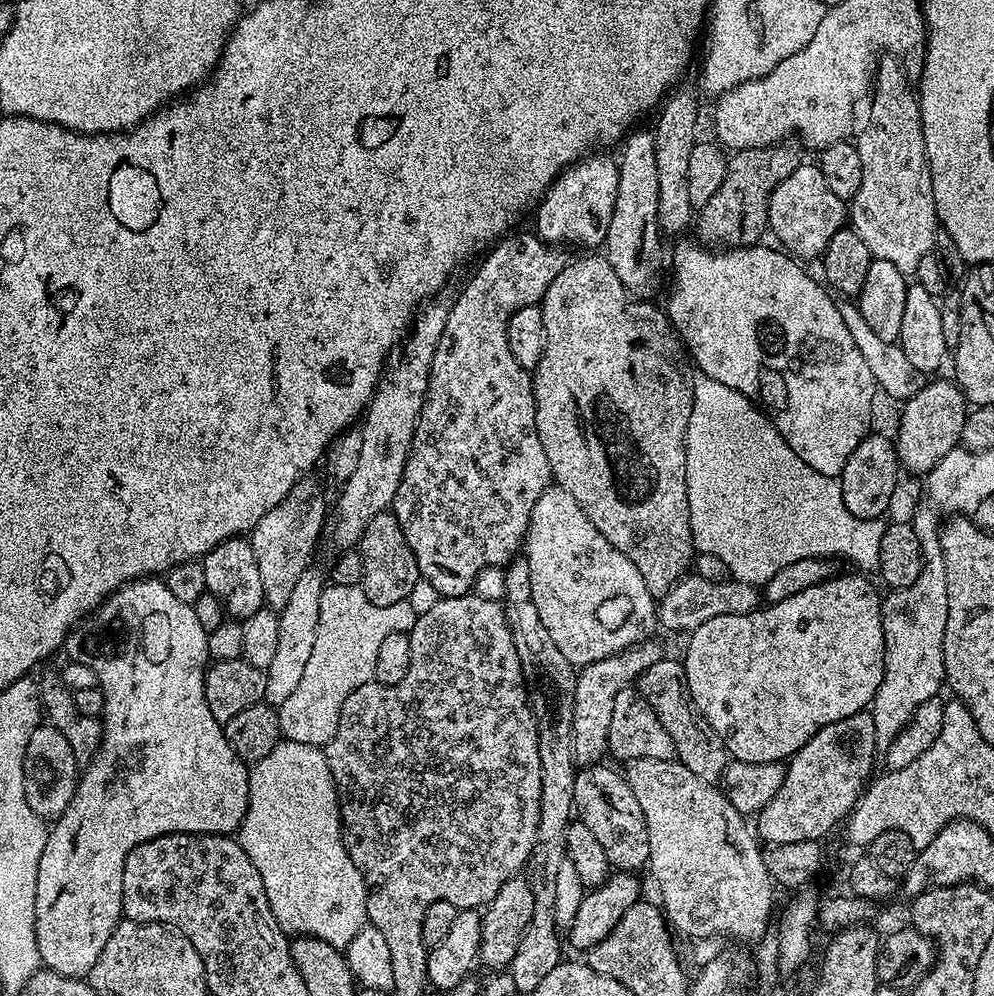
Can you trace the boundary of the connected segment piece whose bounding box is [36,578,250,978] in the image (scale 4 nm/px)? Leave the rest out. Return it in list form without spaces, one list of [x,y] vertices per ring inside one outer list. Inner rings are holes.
[[[141,578],[132,580],[129,584],[123,584],[116,592],[113,592],[99,608],[95,609],[87,618],[79,621],[76,627],[68,633],[68,637],[64,640],[62,649],[63,655],[68,660],[77,660],[86,666],[90,666],[90,670],[96,672],[96,683],[101,692],[104,694],[104,710],[102,713],[102,731],[100,733],[100,749],[92,756],[89,764],[83,765],[82,771],[79,773],[76,789],[74,790],[74,798],[70,798],[70,806],[66,806],[66,810],[62,815],[57,816],[54,823],[51,825],[48,837],[46,838],[46,850],[42,850],[42,858],[38,858],[38,882],[36,883],[36,941],[38,942],[38,954],[40,955],[40,963],[47,971],[57,972],[63,976],[75,976],[77,978],[87,977],[92,971],[94,962],[98,962],[98,954],[102,954],[102,946],[106,946],[106,942],[110,942],[110,934],[116,928],[117,924],[122,919],[122,874],[124,873],[124,863],[130,854],[130,850],[134,850],[134,846],[138,846],[142,842],[150,842],[159,836],[165,836],[171,832],[202,832],[206,836],[214,836],[217,834],[232,834],[239,829],[240,824],[244,820],[244,815],[248,809],[248,795],[250,794],[250,786],[248,785],[248,774],[250,771],[249,765],[235,753],[230,742],[227,741],[224,733],[224,725],[219,724],[214,718],[214,714],[210,714],[210,706],[206,706],[206,690],[204,689],[204,673],[206,665],[209,663],[208,655],[208,632],[202,630],[198,618],[194,614],[191,604],[180,601],[174,598],[174,594],[170,594],[170,590],[165,586],[163,579],[160,578]]]

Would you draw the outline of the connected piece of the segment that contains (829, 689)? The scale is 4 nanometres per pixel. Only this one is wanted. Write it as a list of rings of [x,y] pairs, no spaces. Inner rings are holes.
[[[837,574],[831,580],[818,582],[818,586],[806,586],[806,590],[798,590],[794,598],[788,598],[777,604],[768,604],[752,613],[751,616],[735,616],[724,614],[722,618],[710,618],[710,622],[702,622],[688,637],[688,645],[684,648],[682,663],[686,671],[686,682],[690,686],[690,698],[694,706],[714,726],[714,734],[722,738],[729,757],[732,760],[742,762],[774,762],[779,764],[787,761],[795,752],[802,750],[806,742],[818,730],[838,722],[842,718],[850,718],[850,714],[858,714],[865,711],[871,705],[876,696],[878,686],[882,686],[882,674],[884,673],[884,635],[882,634],[882,614],[880,606],[882,603],[881,593],[876,593],[872,584],[864,584],[865,577],[860,574],[856,576],[843,576]]]

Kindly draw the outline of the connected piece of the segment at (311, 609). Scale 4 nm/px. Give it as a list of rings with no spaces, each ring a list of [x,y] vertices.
[[[309,566],[302,572],[302,577],[298,578],[288,603],[279,611],[277,648],[275,648],[275,655],[270,666],[265,669],[266,694],[263,701],[269,705],[278,706],[294,694],[295,687],[302,682],[303,671],[306,670],[307,661],[314,648],[318,613],[321,609],[321,594],[326,587],[321,572],[315,568]]]

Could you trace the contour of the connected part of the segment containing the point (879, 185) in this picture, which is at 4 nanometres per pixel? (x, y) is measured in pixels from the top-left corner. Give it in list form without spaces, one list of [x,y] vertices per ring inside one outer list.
[[[891,54],[879,57],[874,69],[874,87],[871,89],[872,109],[868,112],[868,125],[855,137],[858,158],[862,158],[862,186],[850,202],[850,226],[866,242],[873,257],[891,262],[905,274],[915,273],[918,262],[933,251],[938,227],[934,186],[930,178],[928,151],[924,145],[924,127],[920,121],[920,102],[910,85],[910,77],[901,61]]]

